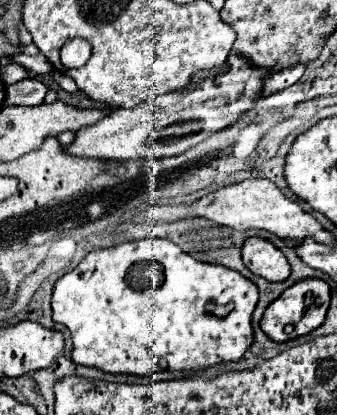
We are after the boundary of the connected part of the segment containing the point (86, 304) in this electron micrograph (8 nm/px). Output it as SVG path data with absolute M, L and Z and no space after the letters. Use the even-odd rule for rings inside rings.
M146 238L90 252L72 272L56 280L52 312L54 322L64 324L72 334L72 360L76 364L112 374L148 376L160 368L202 370L218 362L240 360L252 344L250 320L256 300L256 284L240 272L194 260L166 238ZM206 304L230 304L232 310L226 316L214 316Z

